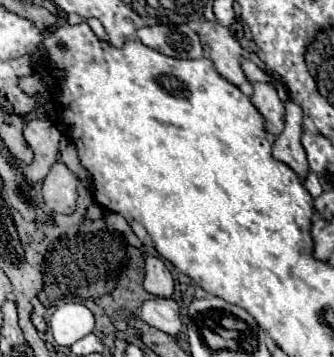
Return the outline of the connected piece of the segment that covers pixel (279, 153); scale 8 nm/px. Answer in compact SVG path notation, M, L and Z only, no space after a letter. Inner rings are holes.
M287 101L285 103L285 129L273 143L273 157L289 165L299 175L299 179L305 183L309 167L307 167L305 149L301 145L301 135L303 135L301 117L303 113L299 105L295 105L293 101Z

